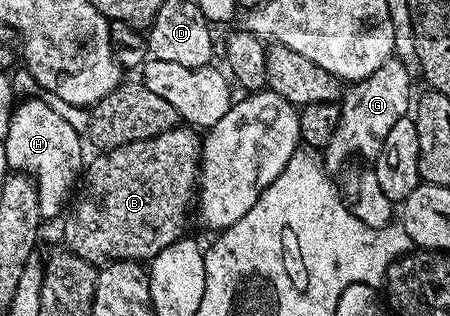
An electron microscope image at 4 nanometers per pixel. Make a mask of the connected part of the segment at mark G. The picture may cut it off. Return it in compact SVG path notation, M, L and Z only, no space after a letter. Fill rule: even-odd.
M391 58L376 70L376 74L368 74L368 78L351 83L345 89L340 100L340 126L336 126L336 134L332 134L332 142L328 142L324 150L327 172L337 174L353 156L363 156L367 162L378 159L380 150L384 150L384 138L388 138L392 126L411 111L410 80L411 72L399 60Z

